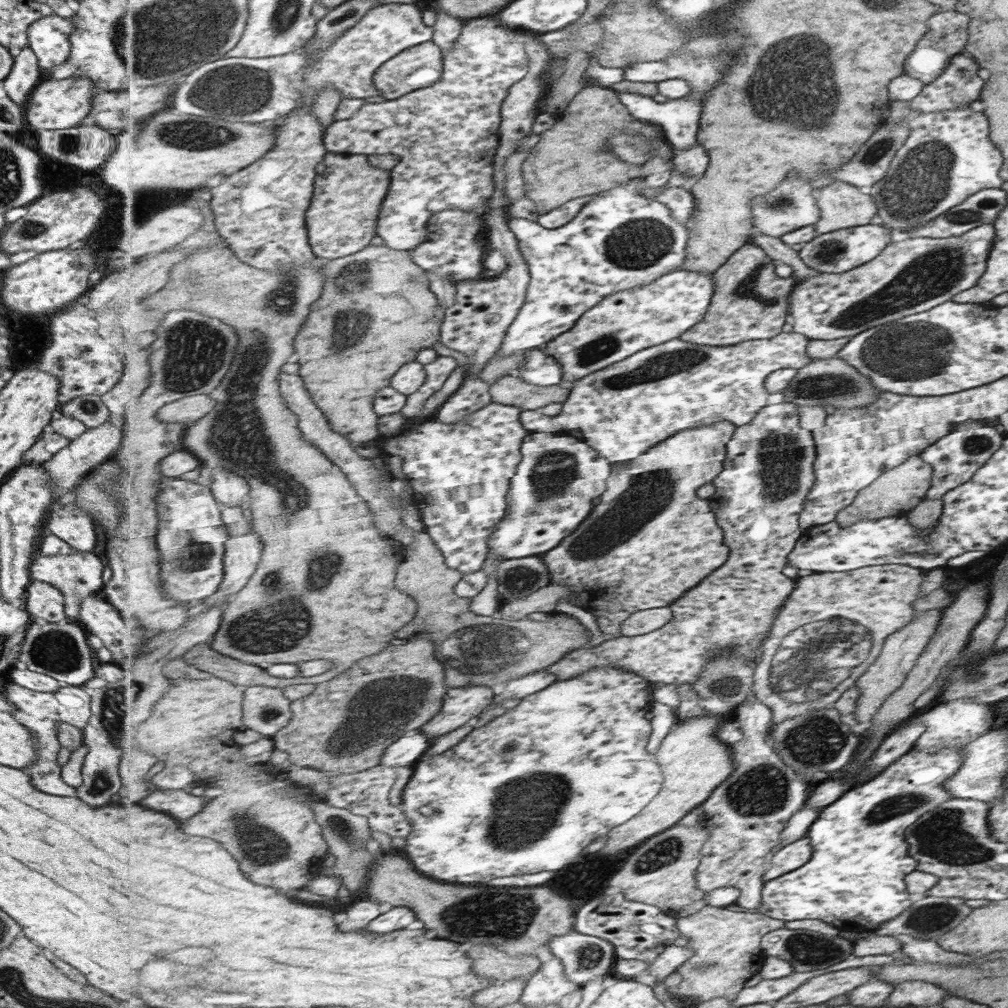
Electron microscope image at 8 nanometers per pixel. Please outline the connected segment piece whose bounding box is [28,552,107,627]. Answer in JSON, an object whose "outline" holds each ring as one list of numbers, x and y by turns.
{"outline":[[82,552,69,555,35,556,28,566,31,580,51,583,51,586,61,592,63,599,63,613,67,620,81,624,79,607,81,601,90,594,99,594,102,590,104,578,107,575,104,560,96,557,91,552]]}

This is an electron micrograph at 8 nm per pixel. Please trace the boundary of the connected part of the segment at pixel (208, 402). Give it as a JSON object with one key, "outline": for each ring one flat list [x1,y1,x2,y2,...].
{"outline":[[198,394,186,396,175,402,166,404,159,409,157,418,163,422,187,422,192,424,195,421,206,417,217,406,218,402,211,394]]}

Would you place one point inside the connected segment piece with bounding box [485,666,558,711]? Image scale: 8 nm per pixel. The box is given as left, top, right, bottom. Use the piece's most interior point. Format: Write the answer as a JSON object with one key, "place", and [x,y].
{"place":[521,687]}

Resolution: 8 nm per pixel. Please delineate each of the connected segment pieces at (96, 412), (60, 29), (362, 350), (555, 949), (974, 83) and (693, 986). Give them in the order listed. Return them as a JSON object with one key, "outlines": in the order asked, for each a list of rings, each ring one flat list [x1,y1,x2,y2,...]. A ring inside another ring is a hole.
{"outlines":[[[95,395,79,396,59,405,58,409,63,416,76,418,87,429,98,427,111,418,108,408,102,403,102,399]],[[55,14,35,19,26,29,27,47,31,49,42,72,52,71,69,57,67,37,73,23]],[[369,245,349,256,328,260,324,271,327,280,335,282,333,290,329,290,329,294,337,296,333,302,345,302,343,292,347,290,353,296,353,306,337,314,333,348,327,356,301,364,301,356,297,354,298,374,305,374,309,392,321,404,327,421,333,422,333,432,339,432,354,445,361,444,381,436,379,416,371,406,375,392,390,386,392,376,404,364,415,362,421,350,434,349,443,340,446,309,439,306,440,299,429,288,427,272,413,261,410,251],[409,264,417,266,417,270],[409,288,411,294,401,294]],[[575,931,567,932,561,938,553,938,548,948,553,956,563,962,565,978,575,982,577,988,596,976,605,977,611,972,611,959,615,958,615,950,611,944]],[[961,54,953,56,941,74,933,82,923,85,921,92,908,101,913,113,949,111,969,105,977,98,983,84,977,70,973,58]],[[707,904,696,913,677,918,677,929,683,937,688,938,687,945,693,949,695,956,677,968,681,981,672,995,680,1000,693,1001,695,1005,713,998,735,997,744,988,743,982,758,973,763,962,766,961,767,956,762,950,762,938,774,930,783,929,785,921,771,918,759,912,742,912,734,907,717,908]]]}

